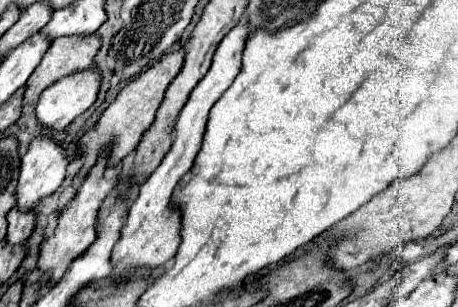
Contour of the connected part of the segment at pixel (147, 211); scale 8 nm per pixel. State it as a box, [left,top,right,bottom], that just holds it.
[114,24,250,280]

